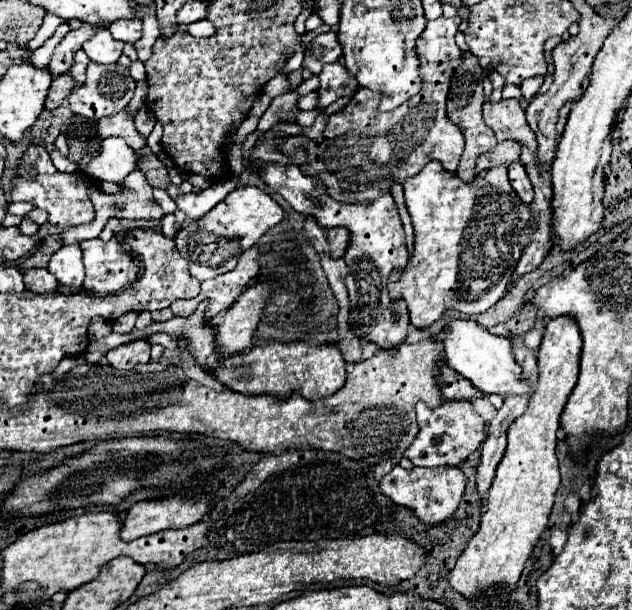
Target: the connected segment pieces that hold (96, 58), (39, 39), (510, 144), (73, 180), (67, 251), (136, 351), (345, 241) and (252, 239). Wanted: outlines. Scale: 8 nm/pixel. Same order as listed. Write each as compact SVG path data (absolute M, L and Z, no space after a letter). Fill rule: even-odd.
M107 28L99 30L93 38L83 42L83 50L89 56L89 60L99 64L113 64L123 54L123 42L115 40Z
M47 12L47 14L45 14L45 18L43 18L41 28L39 28L36 36L27 44L27 48L29 48L28 55L30 56L34 50L43 46L43 42L45 42L49 36L53 36L53 32L57 30L57 26L61 26L61 24L65 24L65 22L67 22L65 18L59 18L57 14Z
M517 140L499 142L495 148L491 148L489 152L485 152L477 158L475 174L483 172L483 170L497 168L497 166L509 166L519 160L519 154L521 154L521 144Z
M31 146L15 170L11 200L13 202L23 202L23 200L33 202L37 208L47 210L49 212L49 224L55 228L79 226L79 224L87 224L95 218L95 210L93 210L93 204L89 198L89 192L93 186L97 186L97 182L93 182L85 172L75 172L75 174L57 172L51 158L49 158L49 152L43 146ZM23 168L35 168L37 178L35 180L23 180L21 178Z
M71 244L71 246L63 246L59 248L51 260L47 270L65 286L71 288L79 288L83 284L85 278L85 268L83 268L83 260L81 260L81 248L79 244Z
M133 340L129 344L123 344L111 352L107 352L105 360L109 366L117 370L131 370L137 364L149 362L149 342L145 340Z
M331 228L327 232L327 242L331 246L331 256L341 258L349 246L349 230L347 228Z
M255 186L235 188L225 200L221 200L213 210L209 210L199 220L185 226L177 238L177 250L189 262L189 272L197 280L209 280L223 272L229 272L237 266L241 252L255 246L255 242L279 224L283 218L281 206Z

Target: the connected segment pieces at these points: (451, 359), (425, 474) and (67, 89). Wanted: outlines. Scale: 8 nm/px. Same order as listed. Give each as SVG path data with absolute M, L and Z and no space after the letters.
M453 320L445 330L445 358L447 364L467 378L483 394L499 394L503 398L513 394L529 394L529 382L523 380L523 368L515 362L511 342L503 336L491 334L471 320Z
M395 466L389 474L381 480L381 492L391 498L395 504L405 506L415 512L415 516L429 526L439 526L455 516L455 510L465 492L465 476L459 468L413 468L403 470Z
M63 74L63 76L55 78L55 80L51 82L51 88L49 88L49 94L47 94L45 108L47 108L47 110L59 108L61 102L71 94L73 88L75 88L75 80L71 80L71 74Z

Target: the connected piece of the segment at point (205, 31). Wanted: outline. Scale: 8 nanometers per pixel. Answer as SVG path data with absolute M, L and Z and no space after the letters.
M199 20L199 22L193 22L187 26L187 32L195 38L209 38L215 34L215 26L209 22L209 20Z

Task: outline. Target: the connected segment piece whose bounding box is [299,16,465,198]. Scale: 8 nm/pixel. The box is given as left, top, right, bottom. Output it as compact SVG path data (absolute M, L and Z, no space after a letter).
M441 16L437 20L427 22L427 28L417 42L419 62L421 62L419 72L421 72L421 80L423 80L423 88L419 94L415 94L411 100L407 100L397 110L377 112L379 96L375 96L373 92L367 92L365 88L357 90L357 94L351 98L349 106L345 106L337 114L329 114L323 134L305 146L307 160L299 166L301 172L315 176L327 188L327 194L333 198L339 198L343 190L359 192L359 190L367 190L367 188L379 188L379 190L389 192L393 184L403 184L409 176L415 176L429 160L437 160L443 166L443 170L455 172L465 142L463 142L463 134L455 128L455 124L451 124L447 120L445 100L447 100L451 76L453 76L455 68L461 66L461 58L459 58L461 50L455 44L455 34L457 34L459 24L461 24L459 16L455 16L455 18Z

